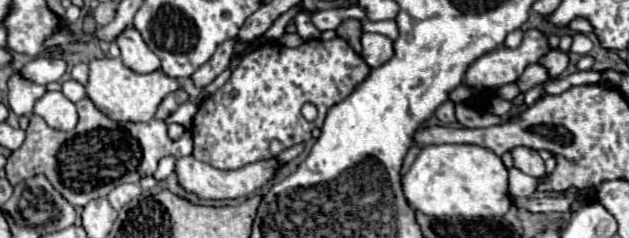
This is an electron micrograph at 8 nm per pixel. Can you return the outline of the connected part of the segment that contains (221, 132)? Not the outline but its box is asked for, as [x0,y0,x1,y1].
[192,37,370,167]

